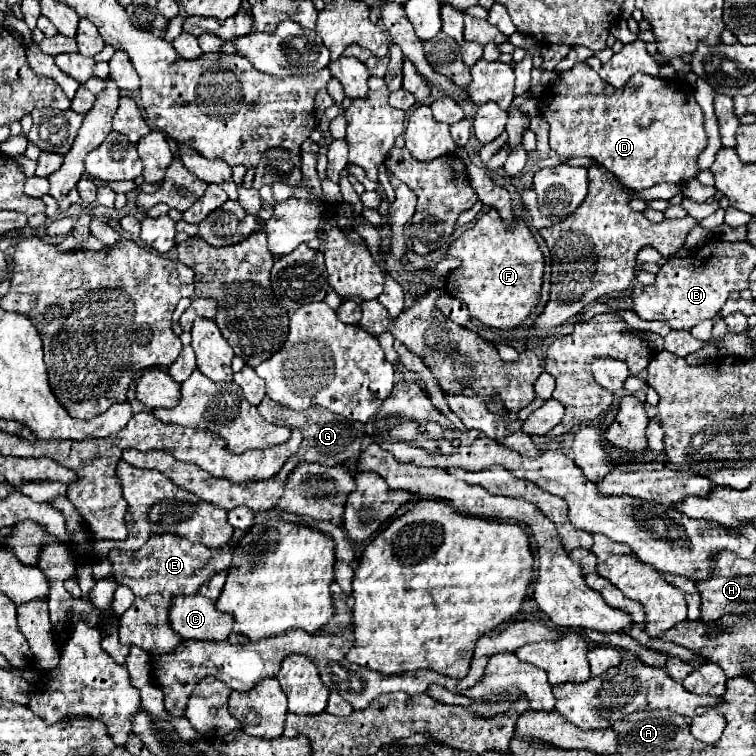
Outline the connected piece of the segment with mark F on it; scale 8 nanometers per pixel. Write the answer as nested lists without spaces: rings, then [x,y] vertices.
[[[490,208],[472,228],[464,230],[462,236],[456,238],[450,244],[446,256],[462,260],[462,266],[448,274],[446,292],[450,296],[460,298],[462,302],[466,302],[470,316],[480,320],[482,324],[492,326],[492,328],[502,328],[502,330],[514,330],[514,328],[524,326],[526,318],[536,310],[536,306],[540,302],[540,290],[542,290],[544,258],[542,258],[542,252],[538,250],[538,244],[536,244],[534,236],[526,228],[524,218],[516,218],[512,228],[508,230],[504,226],[502,218],[498,216],[498,212],[494,208]]]

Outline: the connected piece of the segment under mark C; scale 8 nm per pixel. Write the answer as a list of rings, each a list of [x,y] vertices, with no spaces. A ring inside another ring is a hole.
[[[174,596],[170,602],[170,626],[184,640],[216,640],[216,642],[250,642],[232,630],[234,618],[218,612],[214,602],[194,596]]]

